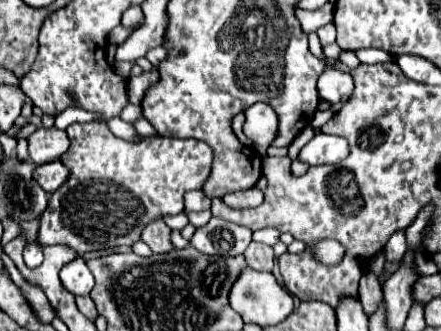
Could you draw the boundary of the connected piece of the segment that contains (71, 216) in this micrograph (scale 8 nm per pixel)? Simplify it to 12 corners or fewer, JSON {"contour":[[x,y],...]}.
{"contour":[[70,124],[40,244],[132,248],[184,212],[212,148]]}

